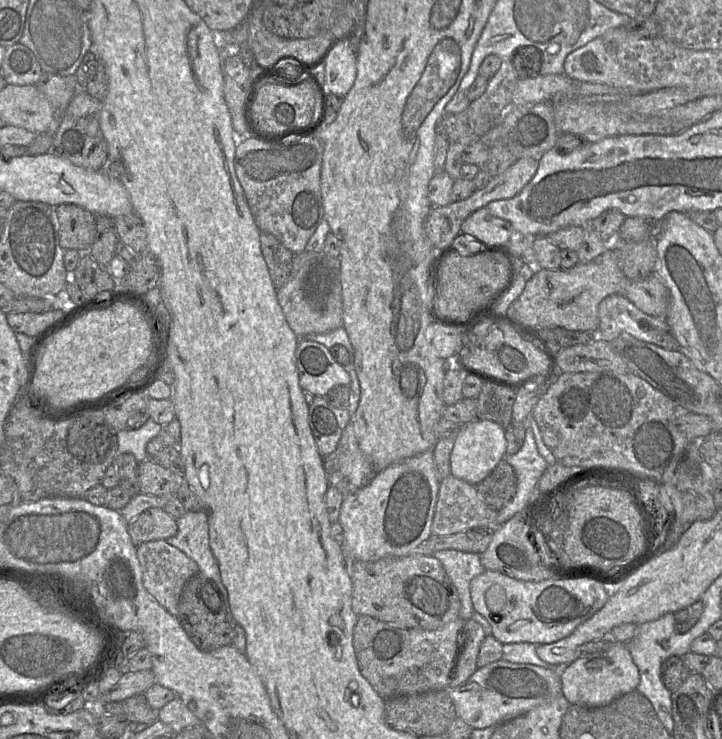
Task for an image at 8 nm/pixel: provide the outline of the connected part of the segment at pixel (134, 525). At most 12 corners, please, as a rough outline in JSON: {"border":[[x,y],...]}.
{"border":[[149,508],[128,523],[136,547],[174,537],[176,519]]}

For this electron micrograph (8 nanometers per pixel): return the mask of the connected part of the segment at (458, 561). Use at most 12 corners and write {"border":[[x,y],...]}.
{"border":[[434,552],[457,591],[459,617],[471,619],[470,582],[485,571],[480,554]]}

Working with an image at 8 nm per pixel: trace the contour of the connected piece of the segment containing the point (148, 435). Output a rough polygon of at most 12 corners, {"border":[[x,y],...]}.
{"border":[[149,418],[134,430],[117,432],[117,455],[139,464],[149,458],[148,442],[162,426]]}

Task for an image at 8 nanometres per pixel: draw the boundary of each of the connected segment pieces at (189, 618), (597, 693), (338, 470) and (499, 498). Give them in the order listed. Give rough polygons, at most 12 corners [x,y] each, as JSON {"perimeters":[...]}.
{"perimeters":[[[201,573],[184,584],[178,620],[202,652],[232,645],[223,594]],[[628,645],[561,667],[562,694],[597,708],[637,689]],[[352,421],[323,458],[329,486],[343,496],[376,472],[359,447]],[[503,459],[475,486],[499,511],[517,488],[514,468]]]}

